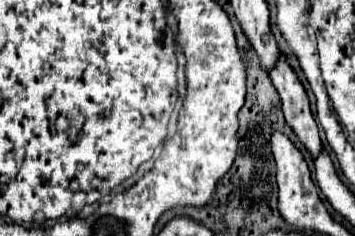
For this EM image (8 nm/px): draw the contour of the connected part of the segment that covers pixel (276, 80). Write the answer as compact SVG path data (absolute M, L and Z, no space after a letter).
M287 57L277 59L275 67L269 71L269 77L281 95L283 115L285 115L287 125L291 125L291 129L297 133L301 143L315 157L323 149L321 139L319 139L319 129L317 129L317 123L311 115L307 93L301 85L297 73L287 63Z

